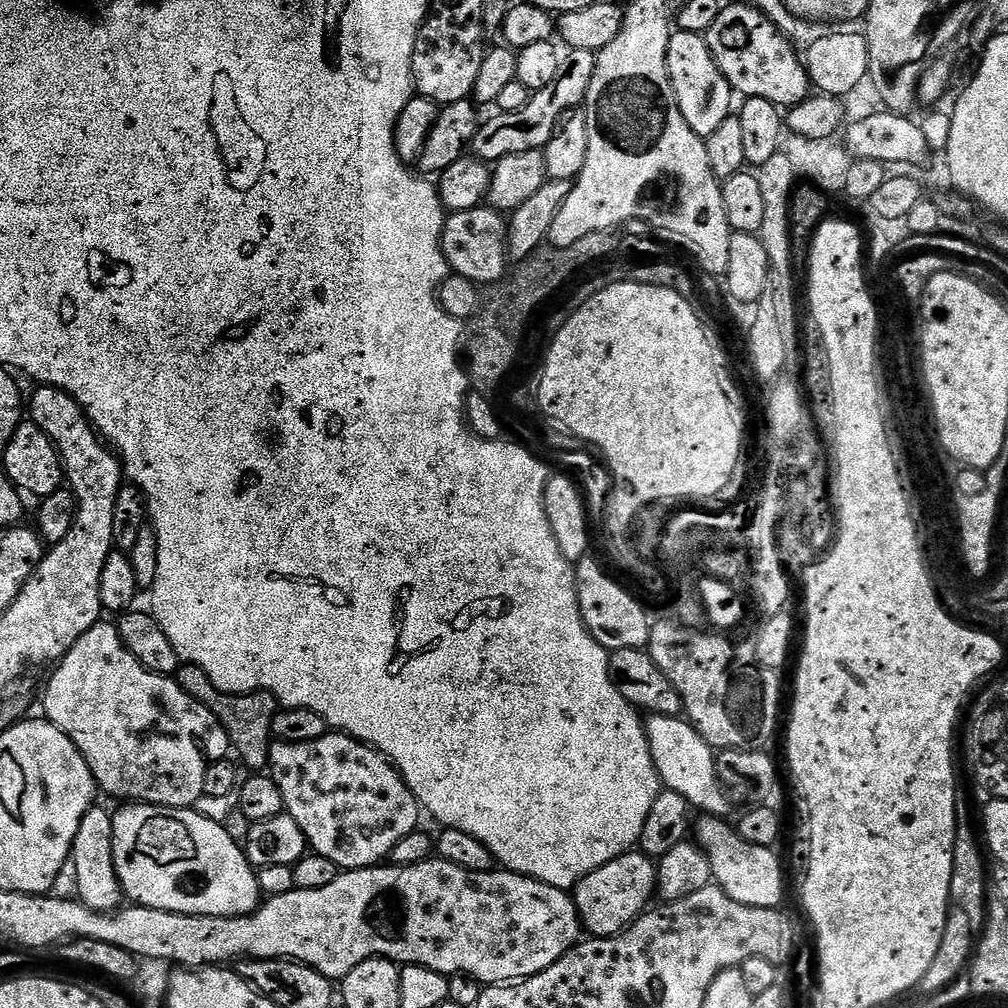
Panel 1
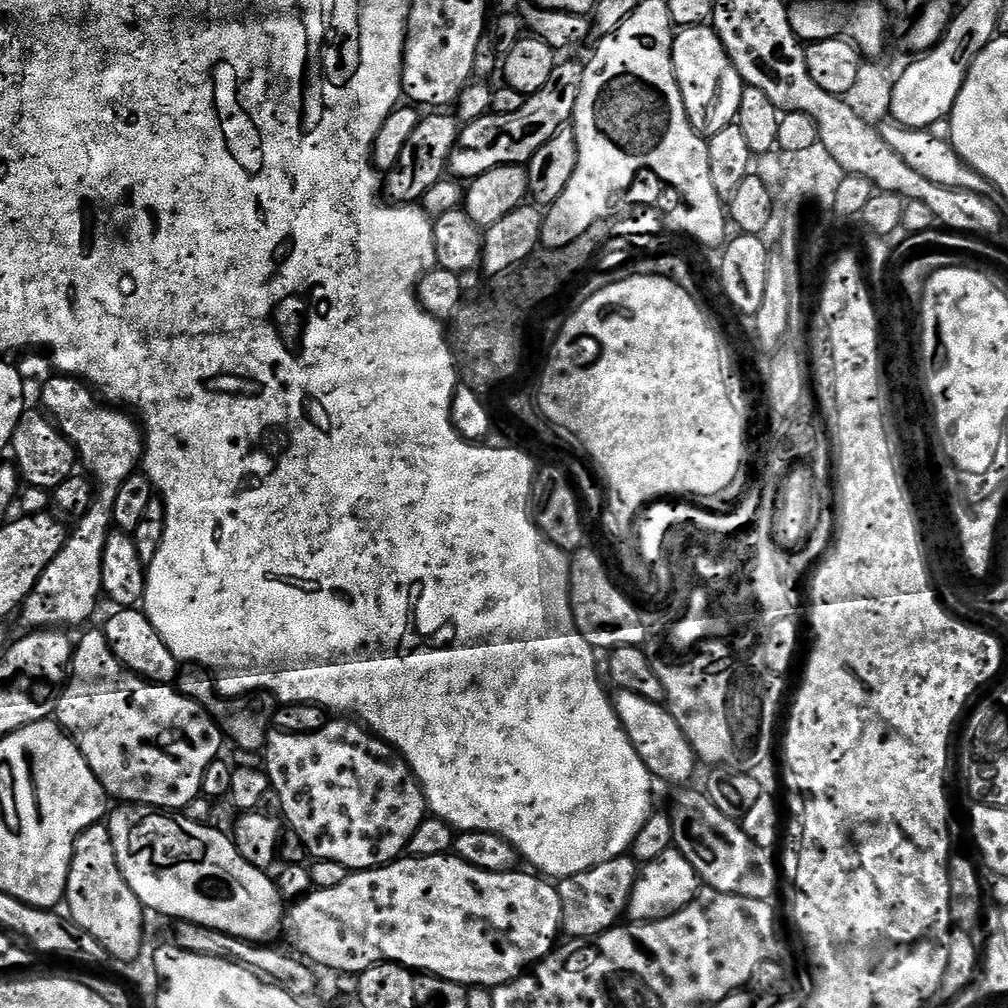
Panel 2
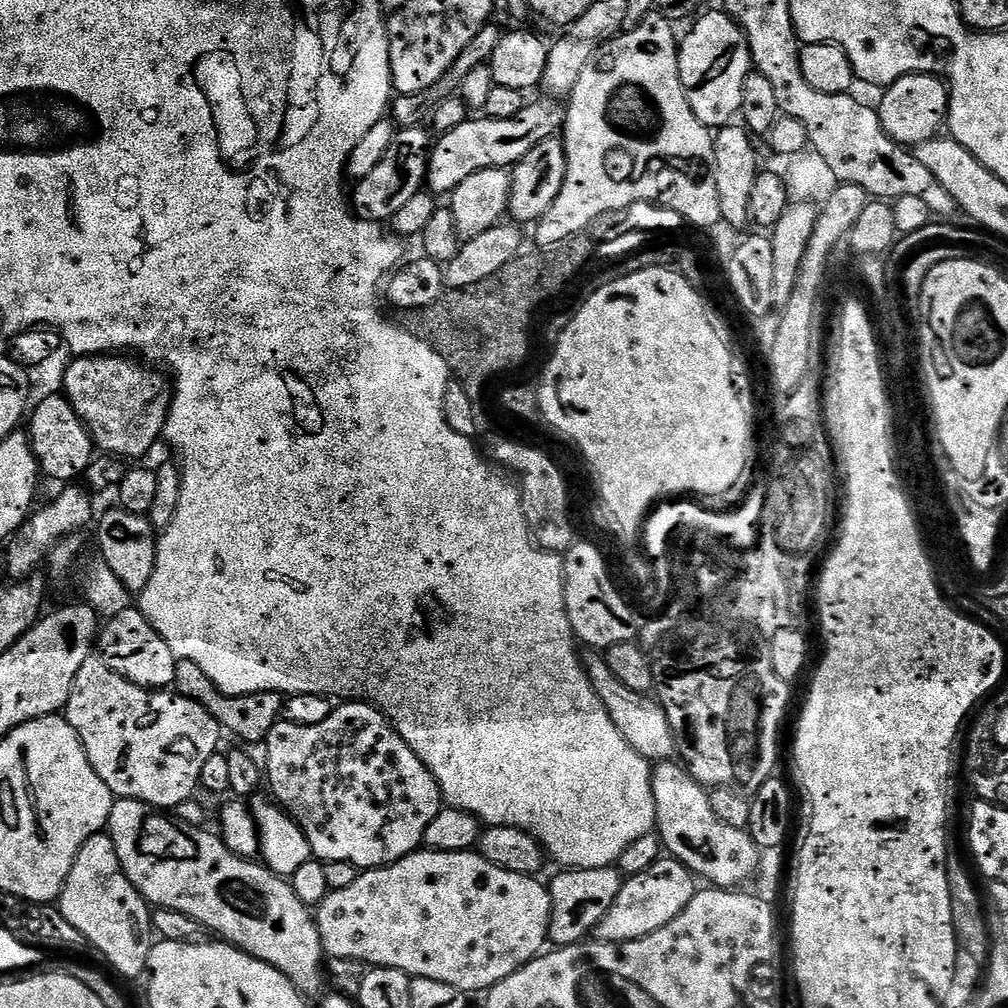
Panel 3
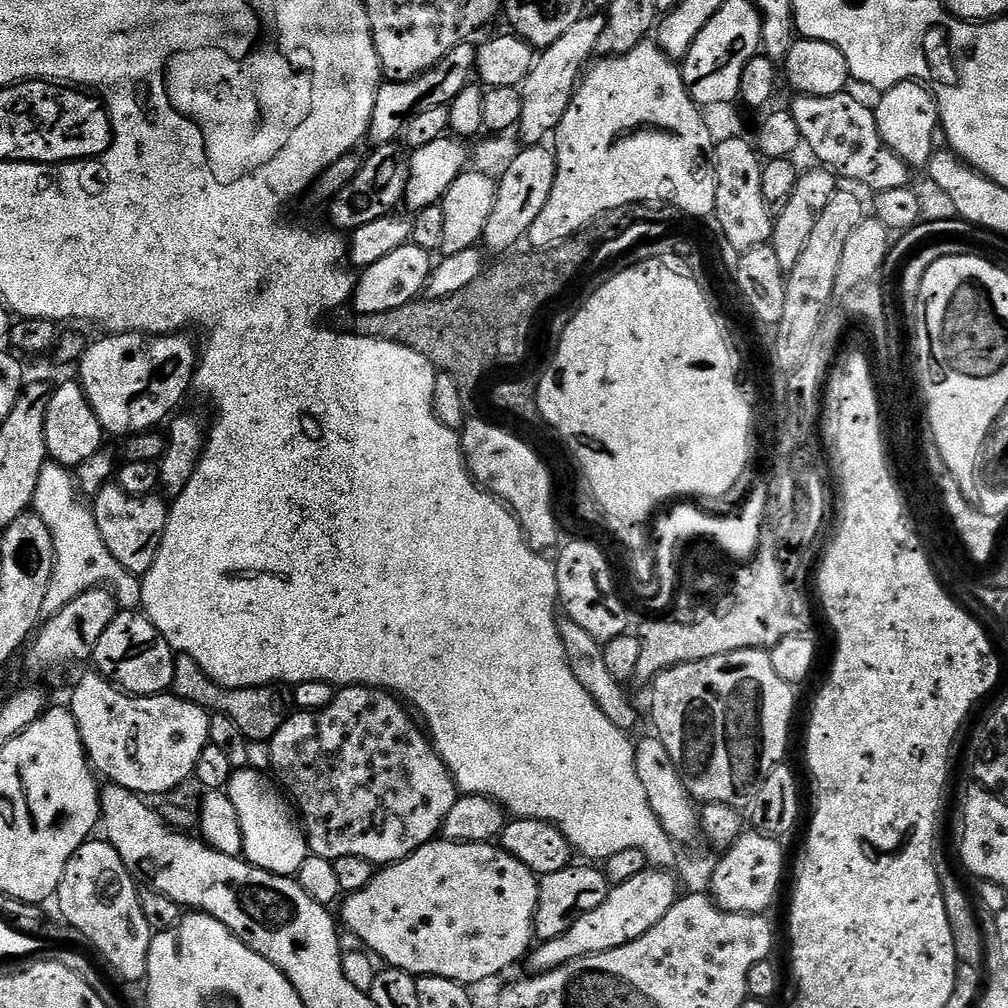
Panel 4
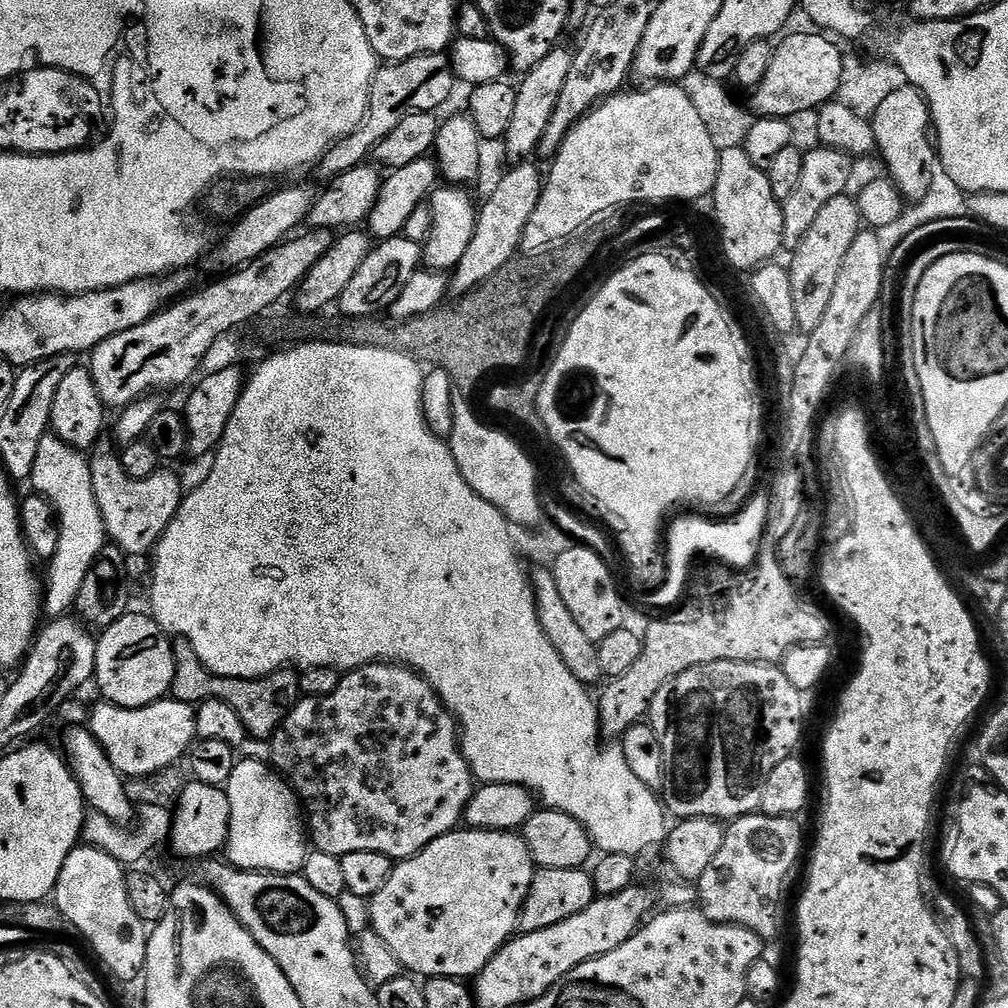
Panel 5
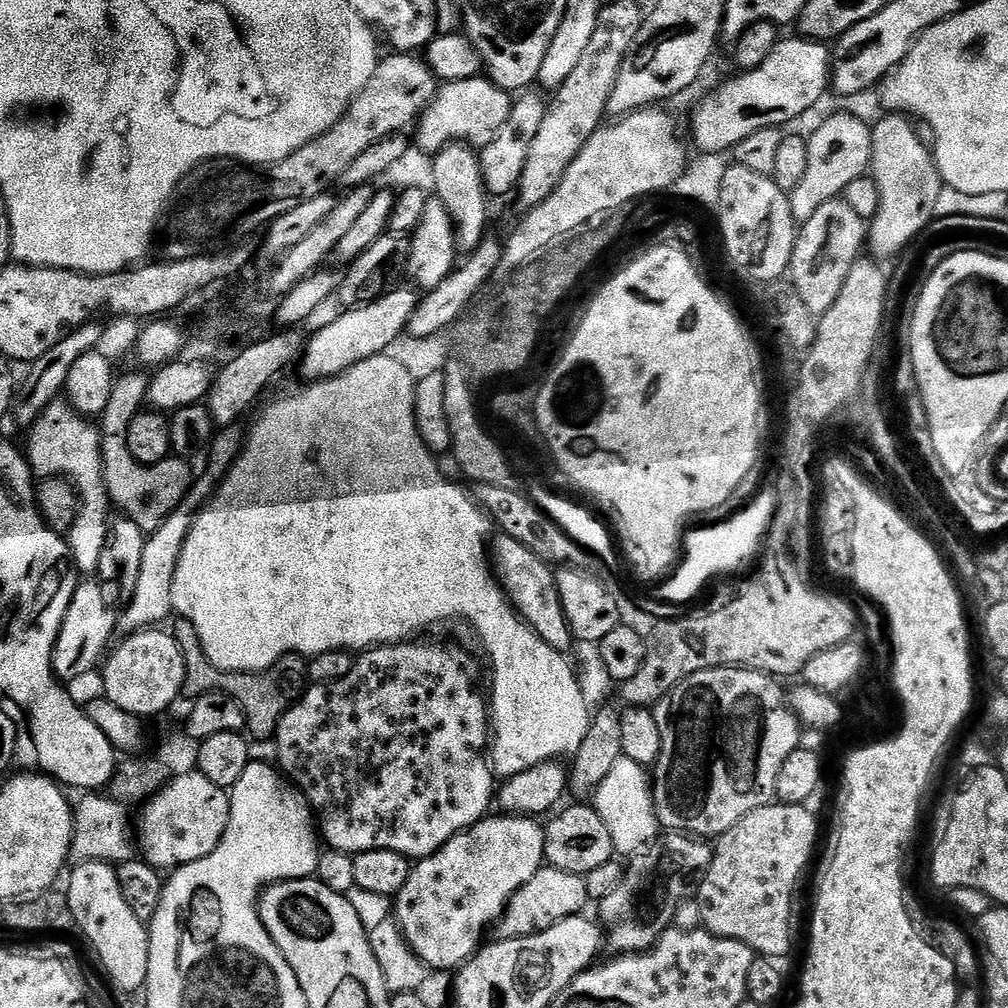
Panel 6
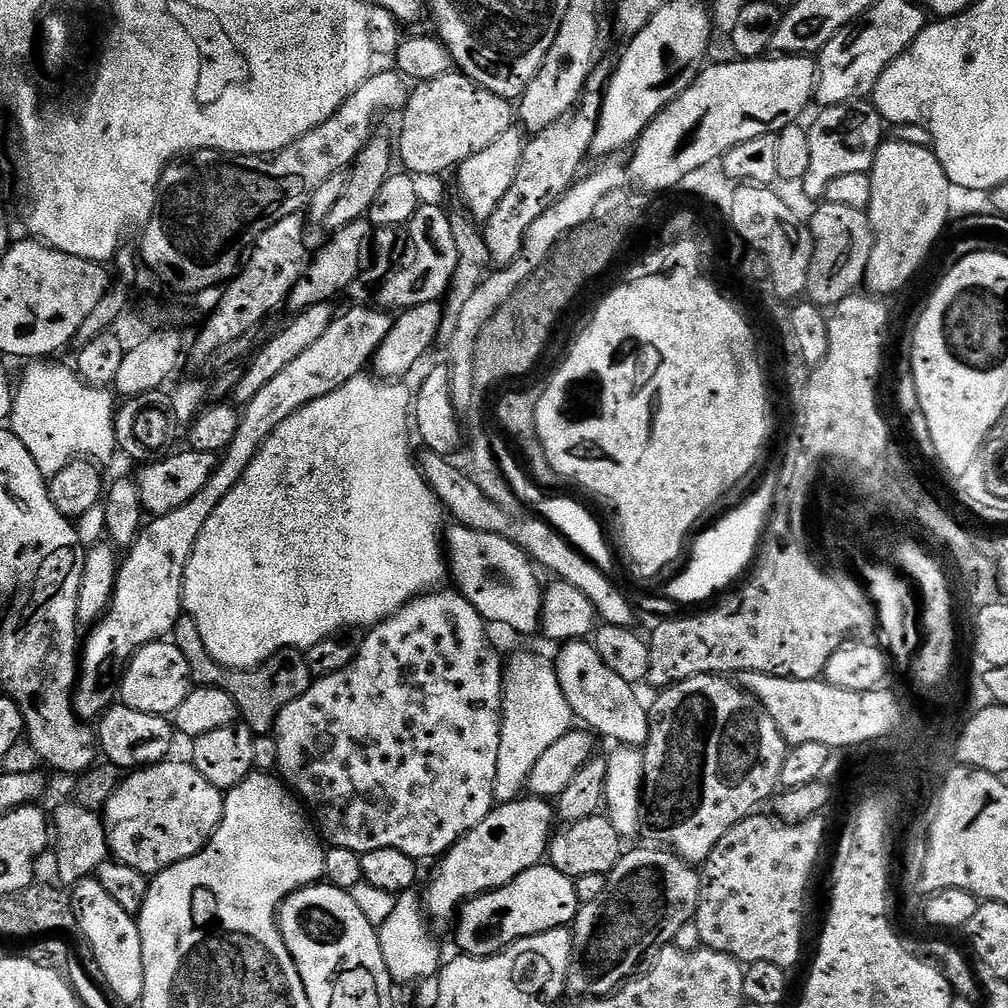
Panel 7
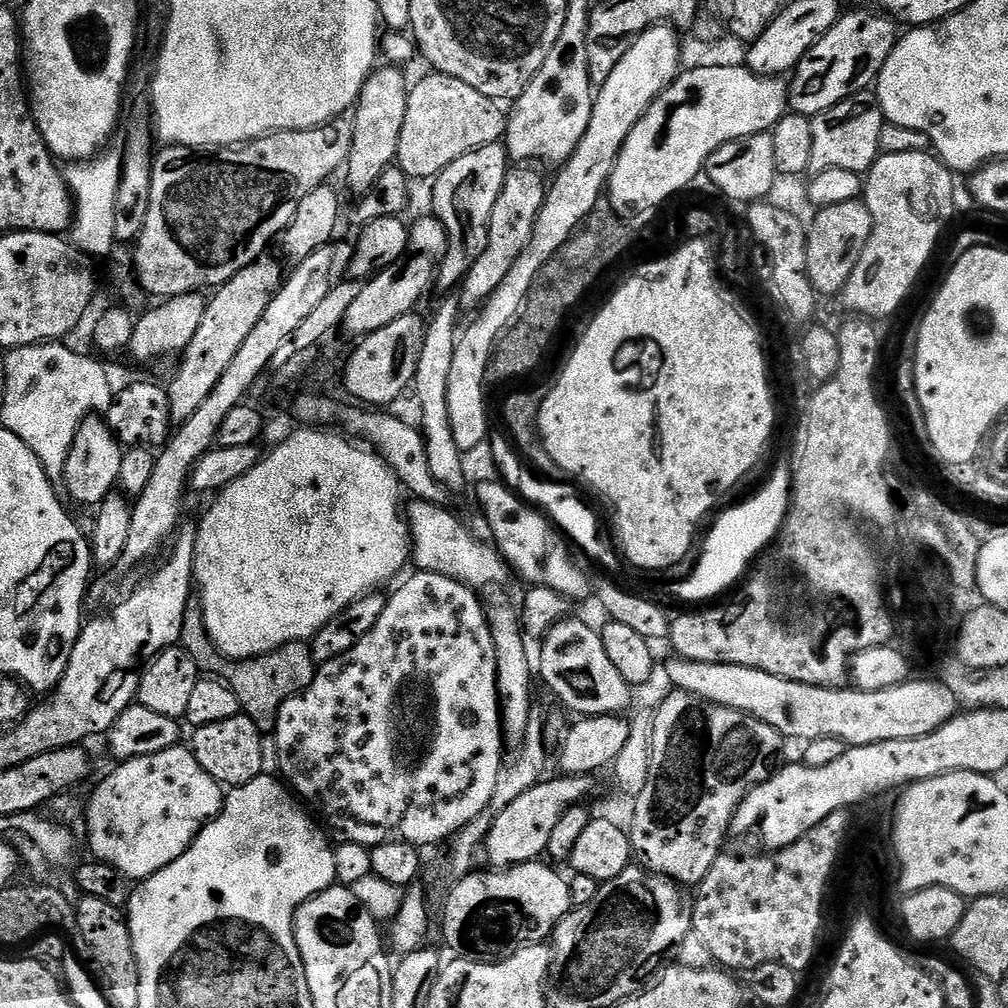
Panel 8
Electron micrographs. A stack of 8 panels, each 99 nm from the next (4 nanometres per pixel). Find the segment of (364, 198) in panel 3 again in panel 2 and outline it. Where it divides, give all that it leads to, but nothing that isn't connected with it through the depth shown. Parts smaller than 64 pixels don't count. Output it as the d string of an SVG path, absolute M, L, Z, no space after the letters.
M432 110L427 114L421 115L418 130L410 134L398 162L383 177L383 195L393 204L416 204L423 201L426 190L430 190L434 182L445 179L448 172L448 159L458 142L462 125L448 110Z

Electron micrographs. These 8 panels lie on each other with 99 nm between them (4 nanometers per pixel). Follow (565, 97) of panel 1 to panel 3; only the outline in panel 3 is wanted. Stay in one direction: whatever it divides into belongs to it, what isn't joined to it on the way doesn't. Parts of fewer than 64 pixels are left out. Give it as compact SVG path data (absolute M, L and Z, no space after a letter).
M543 98L537 104L529 103L512 120L490 120L487 118L469 118L462 126L454 126L454 130L443 133L433 143L428 157L427 191L433 194L450 194L470 174L487 168L511 169L538 142L547 136L557 135L564 126L565 105Z

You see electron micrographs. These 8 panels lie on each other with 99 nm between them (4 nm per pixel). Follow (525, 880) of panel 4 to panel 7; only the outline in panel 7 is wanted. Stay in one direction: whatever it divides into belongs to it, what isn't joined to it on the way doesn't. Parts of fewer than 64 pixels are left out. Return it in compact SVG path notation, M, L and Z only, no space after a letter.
M517 798L493 807L492 813L478 826L474 826L444 853L432 885L423 890L423 906L433 921L448 920L459 913L465 900L492 892L506 886L518 874L530 870L545 859L549 843L554 835L554 808L544 798Z

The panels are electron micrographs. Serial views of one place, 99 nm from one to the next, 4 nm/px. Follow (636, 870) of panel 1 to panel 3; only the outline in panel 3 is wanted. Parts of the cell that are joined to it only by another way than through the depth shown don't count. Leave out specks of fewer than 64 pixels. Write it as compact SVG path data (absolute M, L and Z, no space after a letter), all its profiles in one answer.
M619 867L610 868L570 868L557 871L552 884L547 885L550 894L549 941L555 947L565 948L571 944L587 941L596 928L606 918L606 914L616 904L622 883Z

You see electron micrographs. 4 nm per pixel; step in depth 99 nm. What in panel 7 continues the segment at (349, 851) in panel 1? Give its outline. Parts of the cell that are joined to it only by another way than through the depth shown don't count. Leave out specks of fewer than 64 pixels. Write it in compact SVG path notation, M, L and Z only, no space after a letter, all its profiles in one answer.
M433 590L418 596L398 609L393 616L375 625L365 635L354 662L346 666L346 670L338 670L338 674L313 679L306 694L287 704L276 720L274 737L276 736L276 764L281 772L279 775L310 809L319 835L333 848L354 850L361 854L370 850L397 848L411 860L423 862L431 856L443 857L444 853L457 844L471 828L478 826L478 822L482 822L492 813L496 800L496 767L506 668L502 660L500 664L499 654L492 649L492 644L488 641L489 629L478 610L465 596L461 596L459 591L444 591Z

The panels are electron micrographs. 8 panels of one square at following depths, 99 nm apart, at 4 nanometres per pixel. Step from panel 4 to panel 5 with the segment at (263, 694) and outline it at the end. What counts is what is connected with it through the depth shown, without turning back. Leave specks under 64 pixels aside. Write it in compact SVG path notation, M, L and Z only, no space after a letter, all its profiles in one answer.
M181 636L172 640L172 653L174 654L174 682L172 683L171 699L199 706L207 700L226 702L242 718L242 726L246 726L249 737L253 741L271 741L277 730L284 723L285 718L293 708L300 703L300 672L289 666L281 668L278 672L271 672L268 676L261 676L259 680L243 680L229 676L216 676L194 654L194 646L186 642Z

